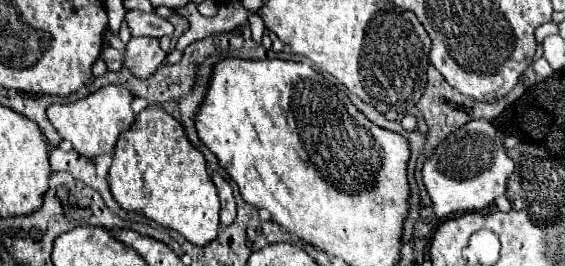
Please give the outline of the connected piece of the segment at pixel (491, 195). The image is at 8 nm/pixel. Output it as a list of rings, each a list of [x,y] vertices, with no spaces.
[[[474,119],[474,121],[468,121],[466,125],[462,125],[460,129],[456,129],[454,133],[450,133],[446,139],[442,139],[438,143],[438,147],[434,149],[434,153],[424,161],[422,181],[424,181],[424,187],[432,201],[432,211],[440,219],[456,217],[456,215],[462,215],[468,211],[482,211],[482,209],[490,207],[498,195],[506,193],[506,181],[508,181],[514,165],[502,147],[502,139],[504,139],[504,135],[490,121]]]

